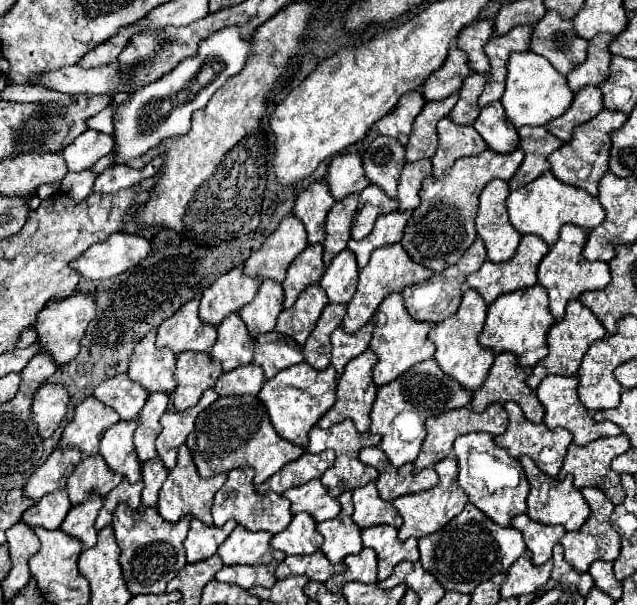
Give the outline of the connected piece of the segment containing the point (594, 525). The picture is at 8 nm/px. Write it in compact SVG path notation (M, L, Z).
M582 488L582 496L590 504L590 516L588 516L588 520L584 522L584 526L580 530L566 532L560 540L560 544L564 542L562 544L564 558L568 562L572 562L572 566L578 572L588 570L590 564L596 562L596 560L616 560L618 554L620 554L620 536L610 526L610 514L614 510L614 504L608 500L608 496L600 488Z

